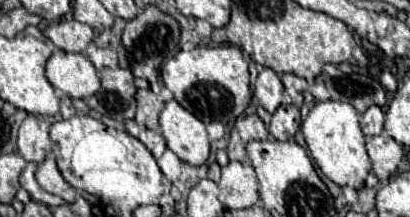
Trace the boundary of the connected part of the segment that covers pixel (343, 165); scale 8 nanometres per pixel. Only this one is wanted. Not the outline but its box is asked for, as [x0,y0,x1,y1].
[302,101,370,189]

